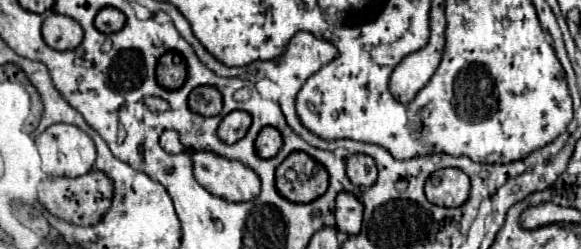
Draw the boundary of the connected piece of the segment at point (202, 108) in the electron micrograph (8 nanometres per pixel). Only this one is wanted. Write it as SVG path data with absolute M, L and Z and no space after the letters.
M196 87L190 93L188 105L198 115L204 115L204 117L218 115L222 109L222 93L216 87Z

